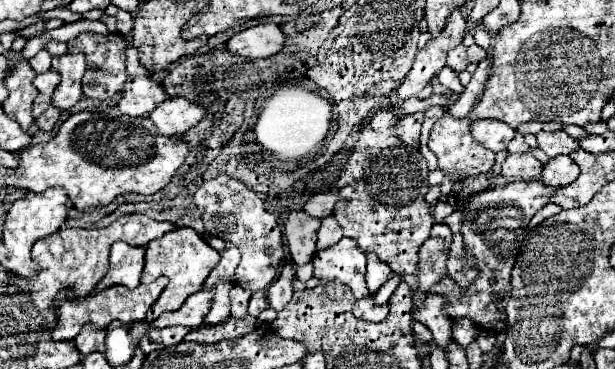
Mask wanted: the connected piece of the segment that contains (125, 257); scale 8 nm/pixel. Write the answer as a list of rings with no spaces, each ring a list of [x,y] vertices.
[[[116,242],[110,252],[110,270],[102,278],[96,290],[106,290],[108,286],[136,288],[140,284],[140,274],[144,266],[144,248],[128,246],[126,242]]]

